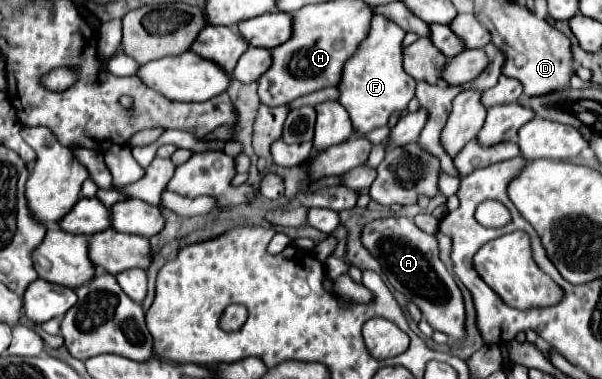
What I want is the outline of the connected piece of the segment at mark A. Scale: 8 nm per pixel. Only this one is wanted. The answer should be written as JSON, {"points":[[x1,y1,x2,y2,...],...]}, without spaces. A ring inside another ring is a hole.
{"points":[[396,216,366,224,362,242,382,264,382,270,386,272,392,286,396,290,402,290,402,294,422,310,422,316,434,330,444,332,454,340,462,340,466,336,464,298,454,276,438,256,438,240,434,234,422,232,410,218]]}

